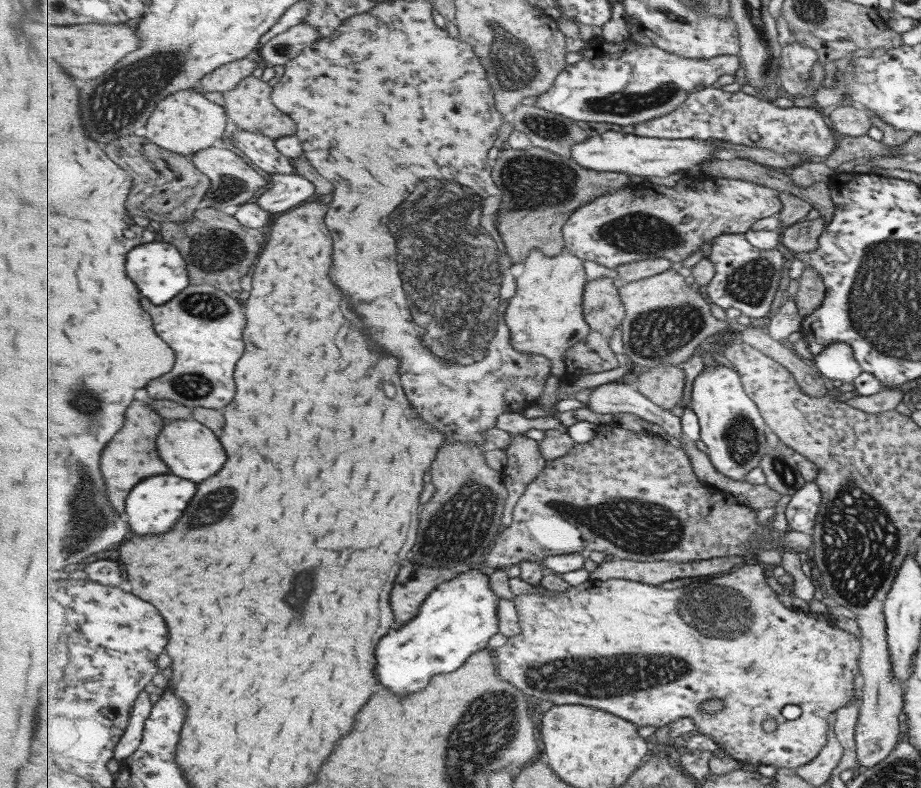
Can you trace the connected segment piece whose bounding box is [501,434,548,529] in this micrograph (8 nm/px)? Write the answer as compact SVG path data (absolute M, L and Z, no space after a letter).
M524 434L512 436L506 451L508 462L502 474L509 489L509 500L501 518L503 529L513 524L514 508L528 490L529 484L548 467L548 461L540 451L540 442Z

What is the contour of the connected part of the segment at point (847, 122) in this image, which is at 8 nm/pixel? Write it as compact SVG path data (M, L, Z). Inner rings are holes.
M849 104L846 106L837 105L828 110L830 117L828 123L837 135L865 135L871 127L870 114L865 108Z

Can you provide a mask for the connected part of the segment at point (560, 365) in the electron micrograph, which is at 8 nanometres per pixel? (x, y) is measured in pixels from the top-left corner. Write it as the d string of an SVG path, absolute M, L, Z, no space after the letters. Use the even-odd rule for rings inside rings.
M537 248L524 262L523 274L517 280L521 292L513 297L506 320L511 329L511 342L525 354L541 354L552 361L553 376L561 377L569 371L566 355L569 348L588 339L591 327L584 315L584 296L588 286L587 272L581 257L573 252L548 256Z

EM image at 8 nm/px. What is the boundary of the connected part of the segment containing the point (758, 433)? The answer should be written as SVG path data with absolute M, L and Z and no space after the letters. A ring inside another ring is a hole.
M721 364L717 368L704 368L692 383L689 406L700 419L700 436L702 442L708 447L709 459L714 468L735 482L745 481L749 472L757 468L759 462L769 452L771 446L765 435L773 430L768 428L756 402L748 396L740 373Z

